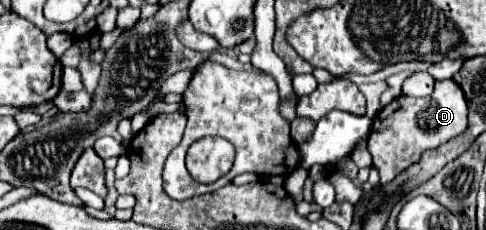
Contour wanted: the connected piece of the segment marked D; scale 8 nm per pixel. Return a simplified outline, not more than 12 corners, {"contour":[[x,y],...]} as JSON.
{"contour":[[454,79],[400,95],[368,137],[382,185],[468,127]]}

